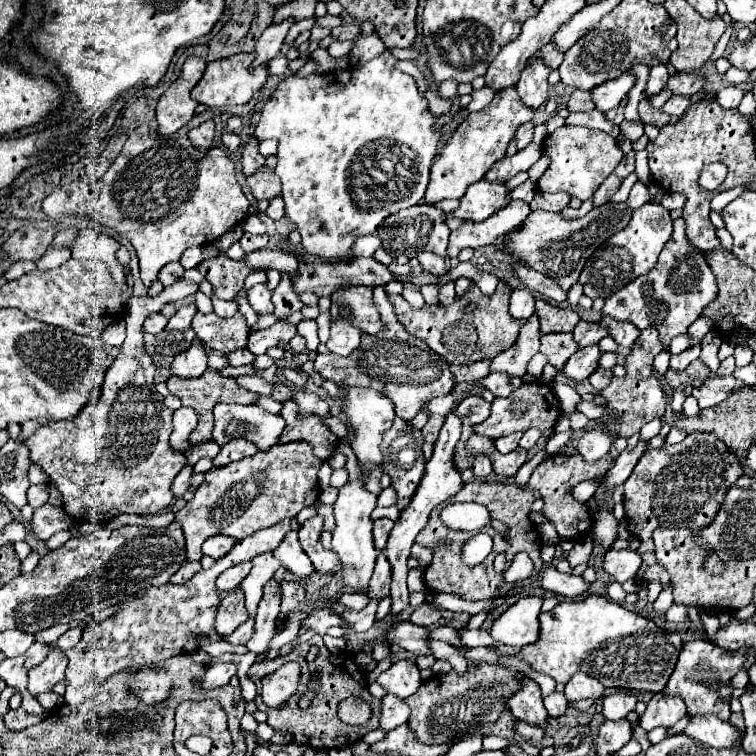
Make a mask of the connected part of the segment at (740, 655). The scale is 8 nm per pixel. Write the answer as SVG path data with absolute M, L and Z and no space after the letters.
M691 639L683 645L679 661L673 669L673 675L669 677L669 683L663 689L663 695L681 695L687 705L689 715L713 713L721 721L729 721L729 717L731 717L729 701L731 701L731 691L733 691L729 687L729 679L743 667L745 655L747 655L747 649L731 653L731 651L723 651L703 639Z

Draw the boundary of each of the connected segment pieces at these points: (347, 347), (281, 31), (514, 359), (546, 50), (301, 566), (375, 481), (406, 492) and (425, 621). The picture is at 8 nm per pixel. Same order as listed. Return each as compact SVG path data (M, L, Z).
M339 315L335 323L331 323L331 337L327 341L329 349L337 349L339 355L349 355L353 349L359 347L361 329L353 327L345 317Z
M287 19L287 21L279 23L279 25L269 25L263 31L263 35L255 43L255 61L249 67L251 71L255 67L259 67L259 65L265 65L267 61L271 61L271 59L275 59L279 55L283 39L285 39L291 25L293 25L293 19Z
M533 315L521 327L517 343L491 361L491 373L507 373L511 377L523 377L529 359L539 351L539 337L541 337L539 321L537 315Z
M547 43L545 47L541 47L541 51L537 55L541 55L553 69L557 69L559 63L563 61L563 51L557 51L557 47L553 47L553 43Z
M289 531L285 539L279 543L279 547L273 551L273 557L291 573L297 577L307 577L313 571L313 565L307 557L307 553L301 549L297 541L297 531Z
M377 467L377 469L373 469L373 471L369 471L369 475L367 475L367 479L365 479L365 489L369 489L371 493L381 493L381 487L379 487L379 477L381 477L381 469Z
M395 417L393 427L385 433L385 439L381 441L381 453L385 455L383 459L383 471L391 477L391 487L397 493L397 509L403 511L409 505L409 499L413 497L413 491L417 491L417 483L421 483L423 473L425 473L425 457L421 451L421 431L411 429L403 419Z
M419 605L411 615L411 621L421 627L431 627L431 625L439 623L439 619L441 619L441 611L431 605Z

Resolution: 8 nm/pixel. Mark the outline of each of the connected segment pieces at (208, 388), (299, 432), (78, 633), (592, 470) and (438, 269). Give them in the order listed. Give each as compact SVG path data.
M207 369L205 375L201 377L193 377L193 379L183 379L183 377L169 377L167 379L167 387L169 387L169 393L171 395L177 395L181 397L183 405L187 407L193 407L199 415L199 423L197 427L193 429L191 433L191 443L199 443L199 441L207 441L211 439L211 429L213 429L213 407L217 403L253 403L255 401L255 393L251 391L245 391L243 387L239 387L235 383L235 379L229 379L229 377L221 377L217 371L213 369Z
M291 399L283 401L283 409L279 415L287 421L279 443L307 441L307 443L311 443L313 453L319 459L327 459L337 449L337 443L339 443L337 435L331 433L331 429L323 421L319 421L317 417L299 419L297 417L297 405Z
M79 627L70 628L68 631L63 633L63 635L56 642L56 646L62 650L74 647L82 637L82 630Z
M551 455L547 457L531 475L527 487L531 491L537 491L541 495L541 499L545 501L545 507L543 507L543 513L549 517L549 521L555 525L557 533L563 537L563 539L583 539L585 533L589 531L589 527L593 525L593 519L587 517L587 507L583 503L577 503L569 489L575 487L577 483L581 481L587 481L587 479L595 479L599 475L605 475L611 467L611 455L605 455L603 459L595 461L595 463L585 463L581 455Z
M425 251L425 253L419 253L417 259L419 259L423 271L429 271L429 273L433 273L433 275L447 271L445 259L439 257L439 255L435 255L435 253L427 253L427 251Z

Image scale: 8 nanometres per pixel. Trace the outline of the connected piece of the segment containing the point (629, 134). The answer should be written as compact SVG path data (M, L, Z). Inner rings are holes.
M624 120L619 127L620 134L617 140L629 139L634 142L644 134L644 126L640 123L632 123L632 121Z

